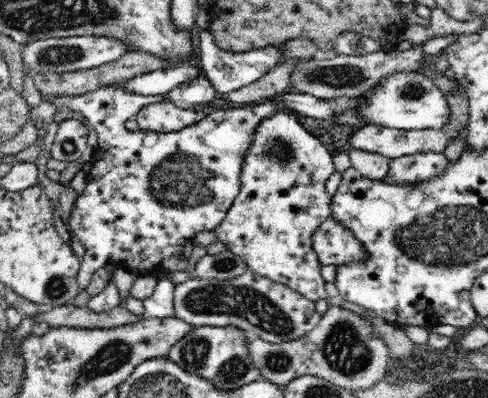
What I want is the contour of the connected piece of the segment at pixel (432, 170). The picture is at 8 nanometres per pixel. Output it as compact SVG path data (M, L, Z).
M424 152L394 158L389 162L388 174L383 178L388 184L416 184L440 176L449 160L444 153Z

